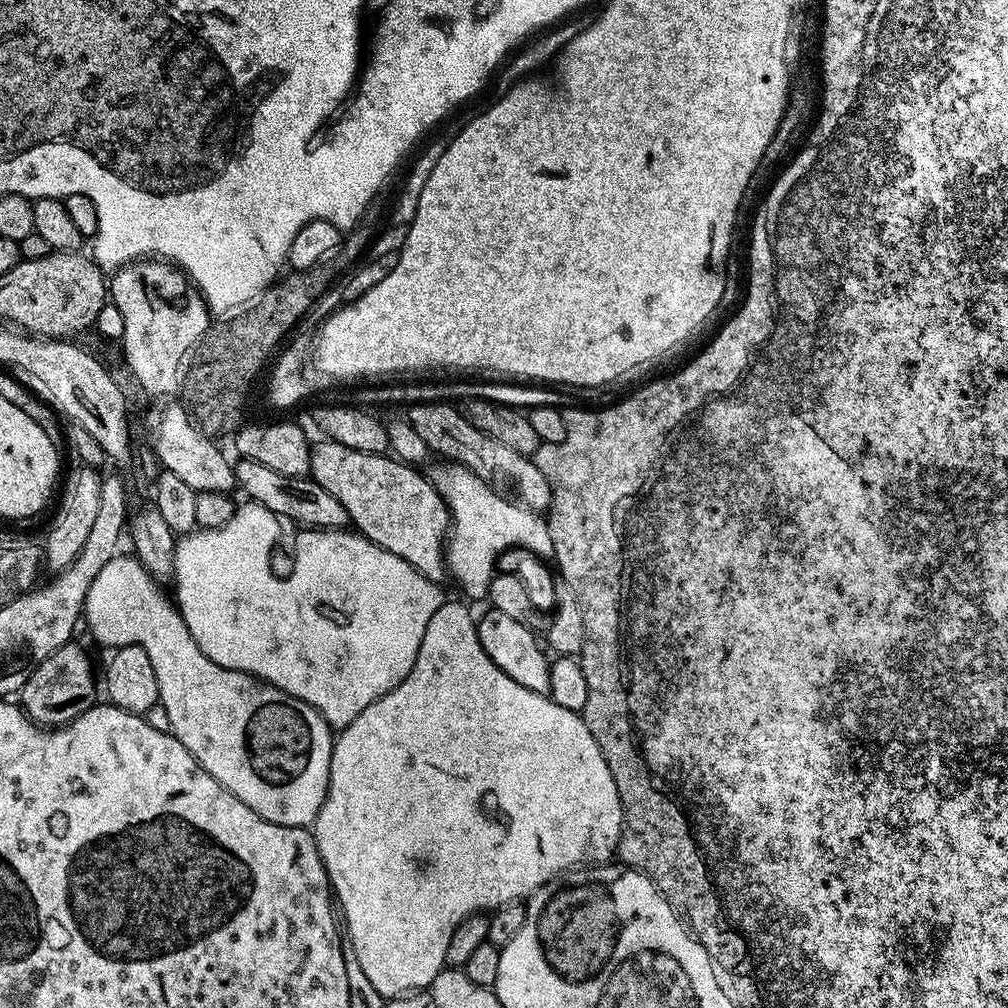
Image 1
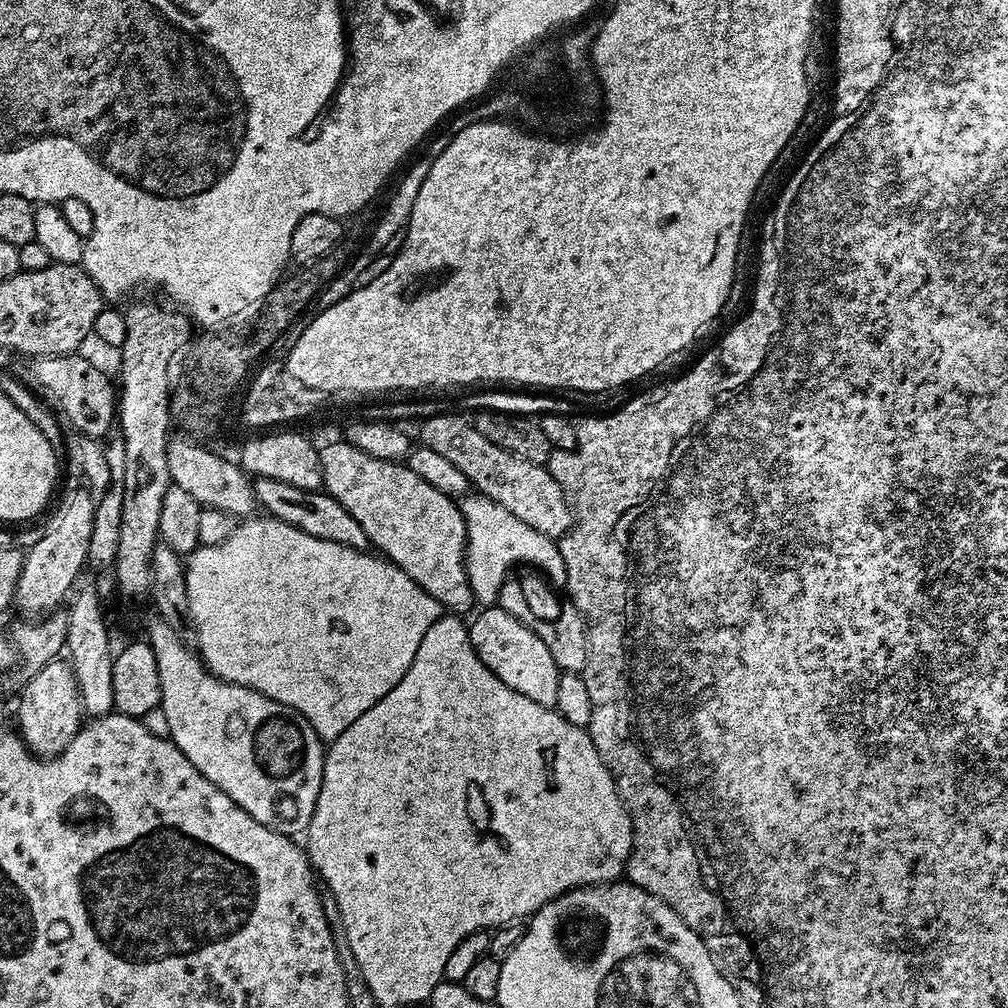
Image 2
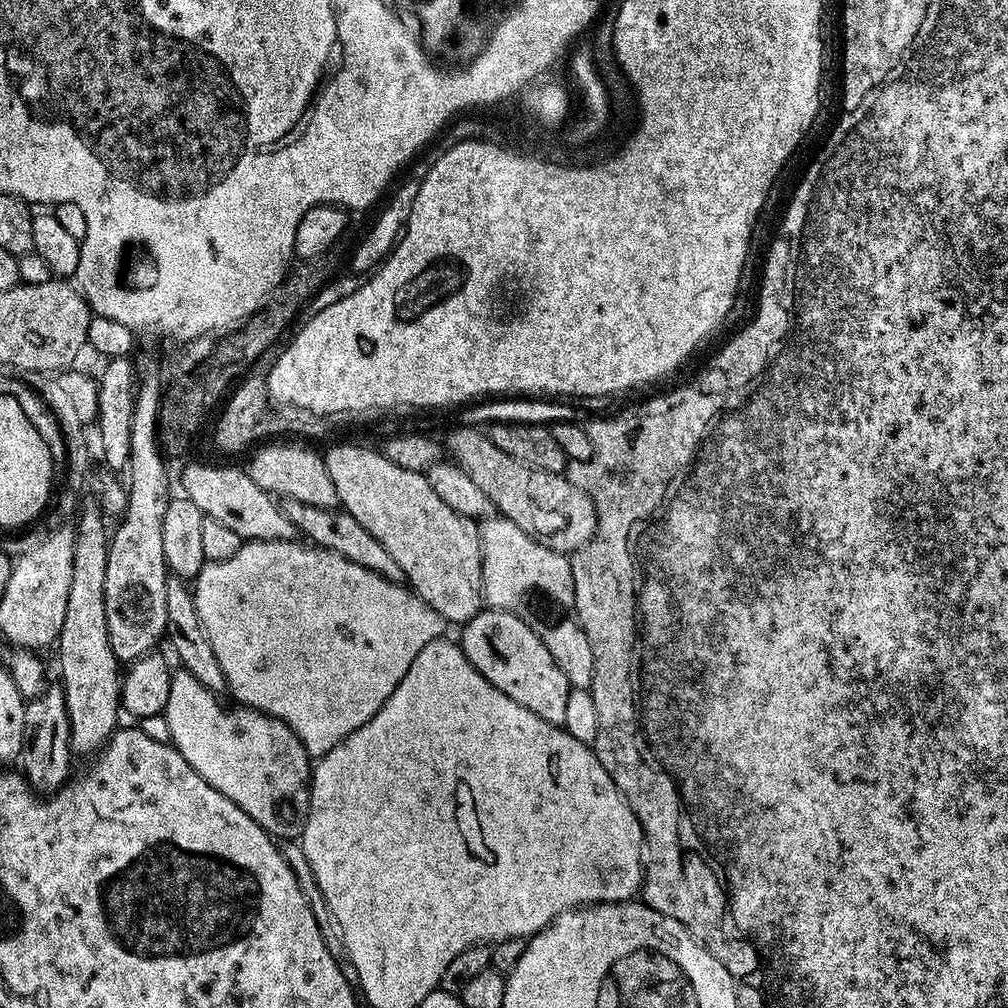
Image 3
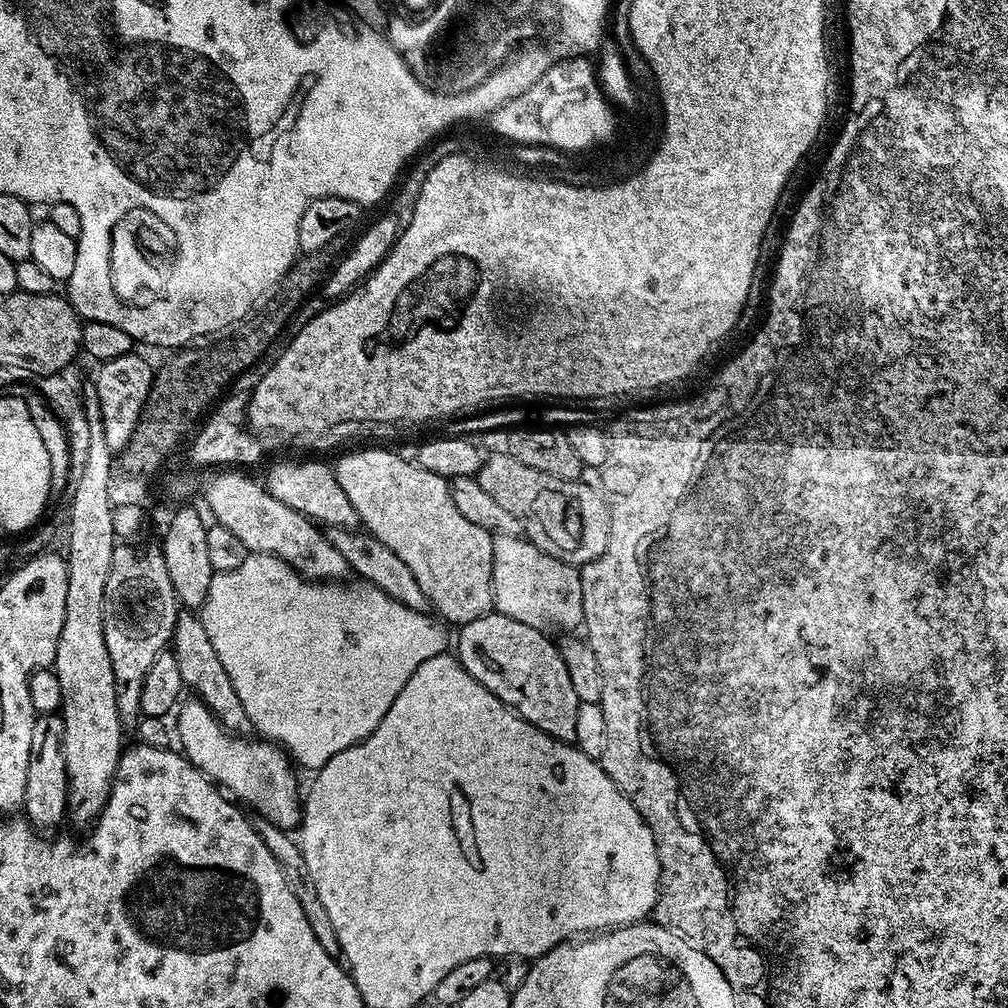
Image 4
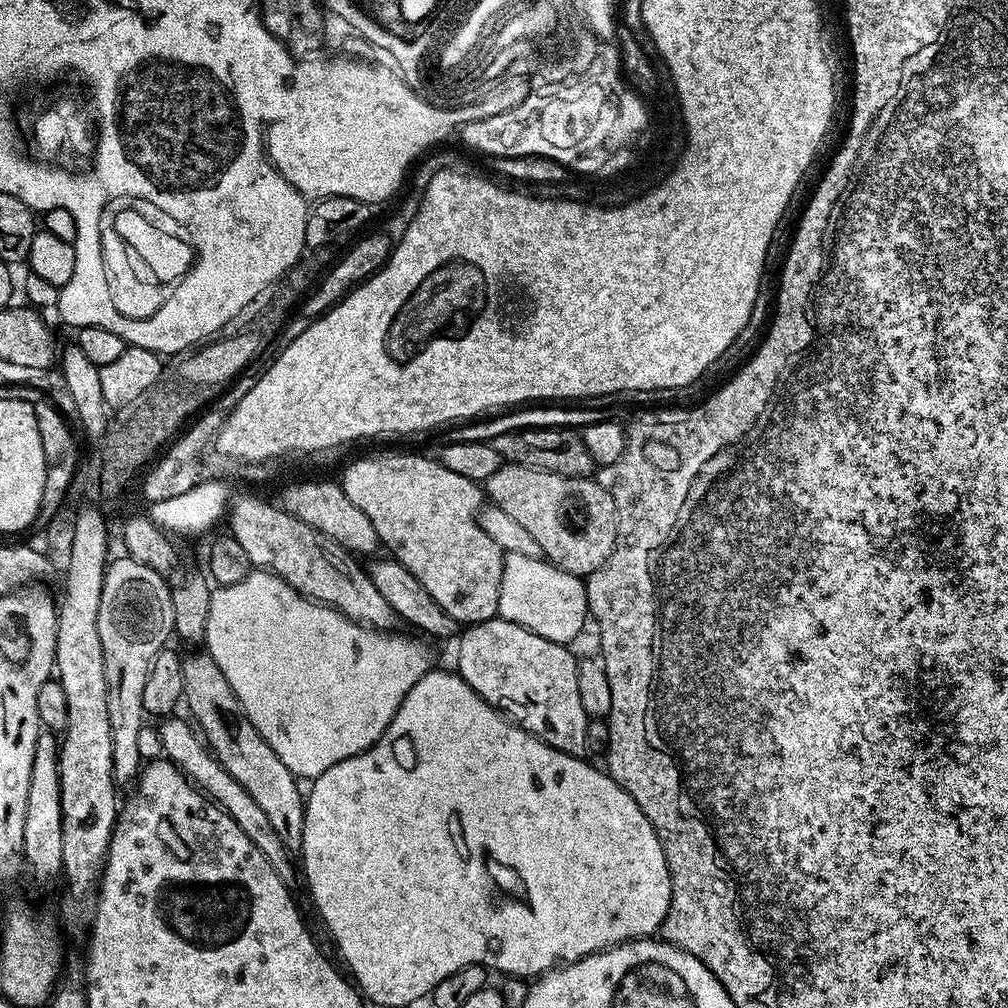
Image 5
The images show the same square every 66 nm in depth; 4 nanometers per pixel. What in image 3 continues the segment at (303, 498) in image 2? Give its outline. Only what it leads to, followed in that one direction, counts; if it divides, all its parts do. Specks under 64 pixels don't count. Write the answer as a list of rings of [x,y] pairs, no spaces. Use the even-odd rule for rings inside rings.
[[[284,500],[282,510],[286,514],[286,518],[290,518],[293,529],[297,533],[305,532],[309,536],[307,539],[315,547],[325,548],[327,552],[338,554],[350,562],[358,562],[358,566],[366,566],[368,570],[379,576],[385,576],[387,580],[397,582],[404,580],[402,566],[398,566],[398,562],[394,562],[391,554],[386,554],[382,542],[378,542],[378,538],[374,538],[374,534],[370,534],[370,530],[365,530],[350,513],[336,508],[310,506],[306,502],[297,500]]]

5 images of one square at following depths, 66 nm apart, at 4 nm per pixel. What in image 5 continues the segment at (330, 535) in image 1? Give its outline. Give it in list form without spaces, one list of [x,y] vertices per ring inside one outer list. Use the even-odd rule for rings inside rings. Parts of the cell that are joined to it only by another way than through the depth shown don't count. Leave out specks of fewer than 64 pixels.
[[[253,570],[248,573],[242,582],[234,582],[234,586],[225,588],[217,587],[210,598],[210,618],[206,622],[203,643],[206,651],[218,662],[218,667],[222,674],[226,674],[226,682],[230,682],[230,690],[238,698],[242,710],[250,718],[250,722],[262,734],[262,738],[282,758],[282,762],[292,771],[292,775],[297,778],[315,778],[321,776],[330,766],[342,762],[346,758],[356,756],[359,752],[365,752],[390,726],[394,714],[398,714],[398,706],[410,694],[410,690],[418,681],[422,679],[424,673],[429,671],[428,648],[424,644],[411,644],[404,636],[388,636],[387,631],[366,628],[363,624],[356,624],[350,618],[343,616],[337,608],[329,608],[327,604],[322,604],[314,600],[309,600],[298,590],[294,590],[282,577],[276,576],[267,570]]]

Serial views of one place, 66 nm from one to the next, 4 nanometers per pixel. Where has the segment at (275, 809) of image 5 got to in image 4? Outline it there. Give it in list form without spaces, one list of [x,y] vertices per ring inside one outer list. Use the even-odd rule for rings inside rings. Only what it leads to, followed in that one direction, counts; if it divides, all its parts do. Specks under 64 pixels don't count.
[[[184,610],[177,615],[170,650],[178,662],[178,671],[182,674],[185,689],[211,710],[223,728],[233,734],[247,733],[244,731],[249,731],[250,725],[246,710],[242,710],[242,701],[230,683],[230,674],[226,674],[226,669],[222,667],[222,661],[218,659],[218,653],[210,642],[210,634],[206,634],[204,621],[195,611]]]

